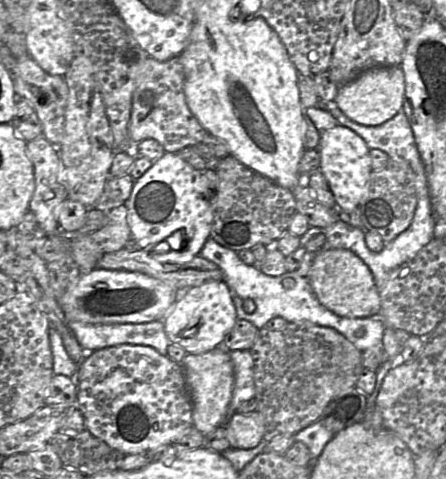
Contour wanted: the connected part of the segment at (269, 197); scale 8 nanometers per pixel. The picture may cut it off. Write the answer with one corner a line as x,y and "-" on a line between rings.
231,155
221,158
215,171
218,185
211,198
212,239
221,246
238,252
251,249
257,244
267,245
288,232
289,224
297,212
293,190
247,168

